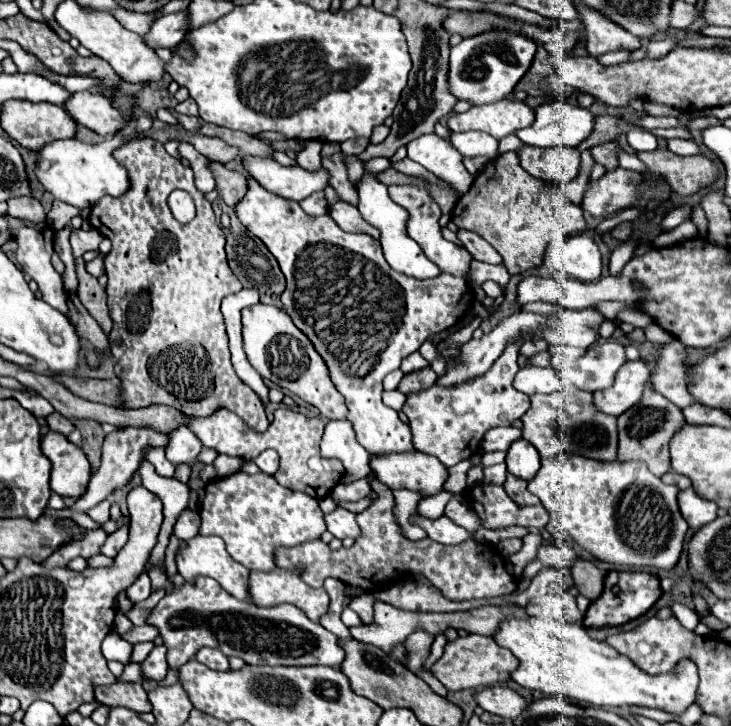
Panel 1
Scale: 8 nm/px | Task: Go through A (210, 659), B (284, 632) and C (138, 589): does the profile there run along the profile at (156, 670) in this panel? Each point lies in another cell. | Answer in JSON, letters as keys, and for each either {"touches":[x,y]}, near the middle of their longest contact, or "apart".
{"A":"apart","B":{"touches":[166,654]},"C":"apart"}

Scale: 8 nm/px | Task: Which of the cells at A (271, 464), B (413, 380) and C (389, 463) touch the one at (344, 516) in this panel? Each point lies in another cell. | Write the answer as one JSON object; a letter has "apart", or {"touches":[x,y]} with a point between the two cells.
{"A":"apart","B":"apart","C":"apart"}

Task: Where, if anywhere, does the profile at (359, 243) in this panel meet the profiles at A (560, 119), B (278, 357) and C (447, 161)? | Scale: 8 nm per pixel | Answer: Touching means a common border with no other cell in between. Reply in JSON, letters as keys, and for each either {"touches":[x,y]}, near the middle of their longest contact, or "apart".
{"A":"apart","B":{"touches":[319,355]},"C":"apart"}

